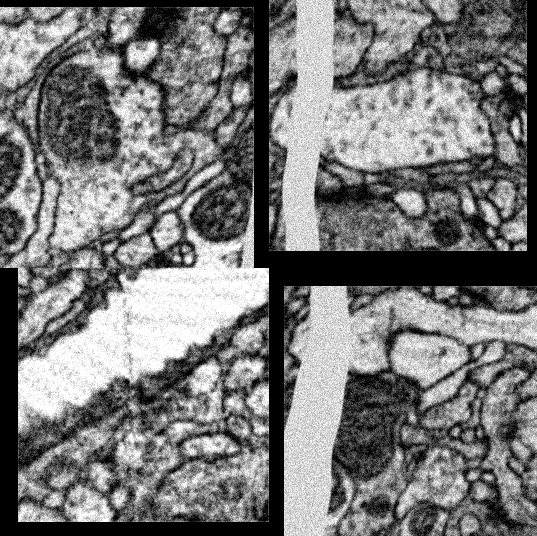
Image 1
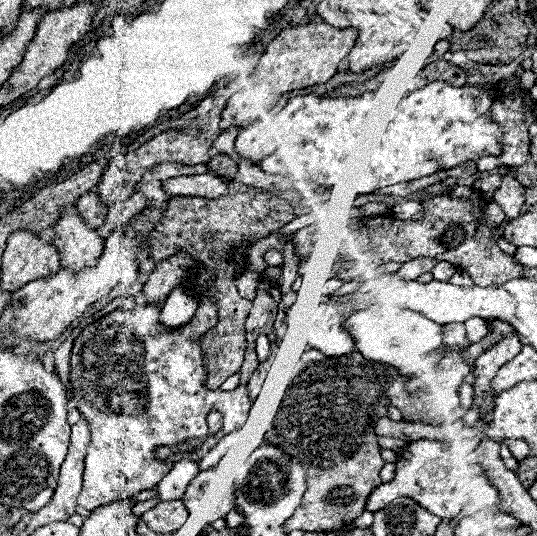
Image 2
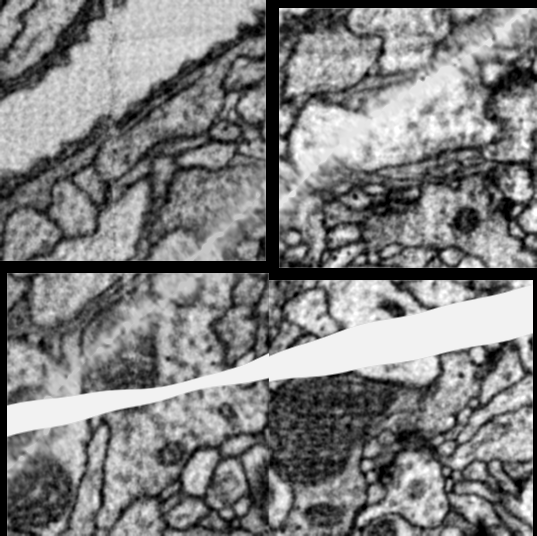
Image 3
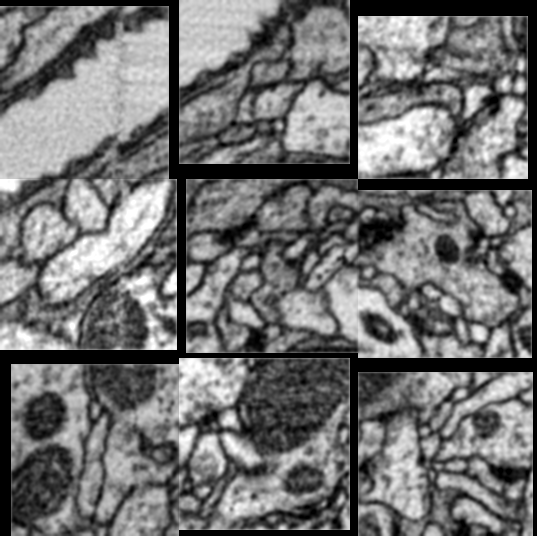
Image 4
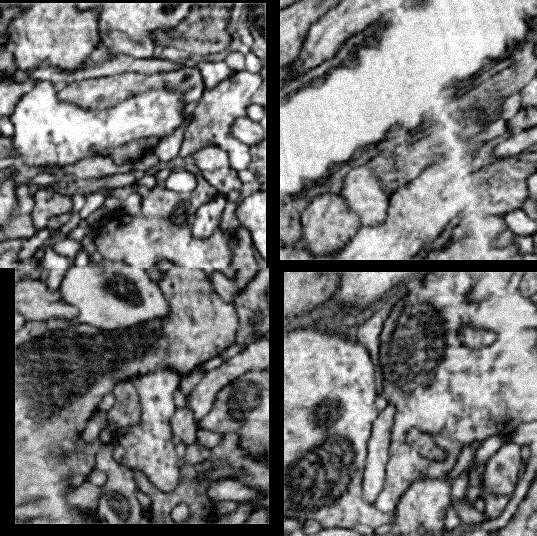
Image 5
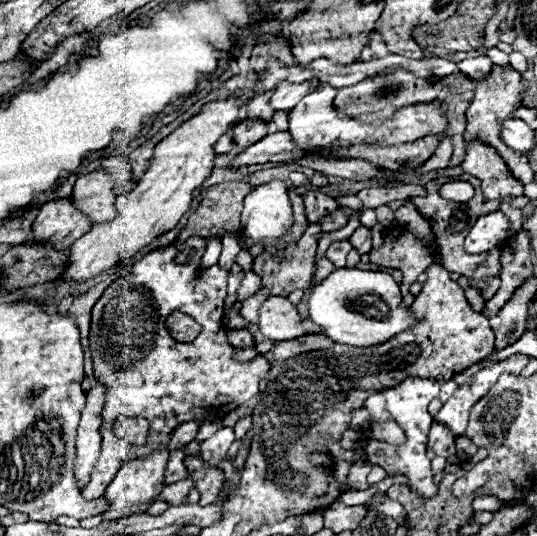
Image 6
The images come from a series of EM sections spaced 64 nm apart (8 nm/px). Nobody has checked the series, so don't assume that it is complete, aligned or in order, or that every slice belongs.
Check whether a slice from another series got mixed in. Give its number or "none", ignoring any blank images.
none

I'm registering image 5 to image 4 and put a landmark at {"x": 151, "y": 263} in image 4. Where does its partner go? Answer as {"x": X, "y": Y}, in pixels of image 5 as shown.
{"x": 446, "y": 276}

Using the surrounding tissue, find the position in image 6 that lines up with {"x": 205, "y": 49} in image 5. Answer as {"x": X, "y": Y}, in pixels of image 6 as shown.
{"x": 473, "y": 50}

